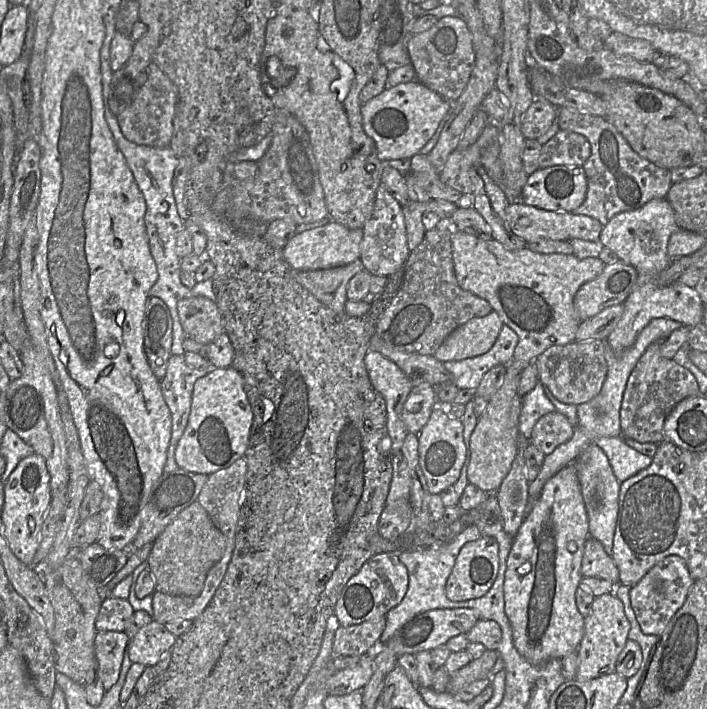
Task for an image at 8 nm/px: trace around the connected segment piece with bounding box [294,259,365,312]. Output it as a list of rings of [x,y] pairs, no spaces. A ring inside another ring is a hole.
[[[360,259],[330,269],[294,271],[294,277],[316,299],[335,312],[345,312],[347,285],[365,267]]]

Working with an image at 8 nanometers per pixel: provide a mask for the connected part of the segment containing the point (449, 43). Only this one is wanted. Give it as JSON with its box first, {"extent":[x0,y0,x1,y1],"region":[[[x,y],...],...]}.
{"extent":[407,15,475,103],"region":[[[460,15],[442,17],[428,30],[412,35],[407,49],[415,80],[450,103],[462,94],[475,65],[475,50],[472,35]]]}

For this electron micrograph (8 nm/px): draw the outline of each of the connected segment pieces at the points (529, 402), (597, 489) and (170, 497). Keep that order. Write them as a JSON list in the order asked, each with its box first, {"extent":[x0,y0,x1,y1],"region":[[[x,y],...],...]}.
[{"extent":[518,380,556,438],"region":[[[538,380],[535,387],[522,397],[518,429],[523,438],[531,438],[533,428],[540,417],[556,411],[556,408],[544,393],[544,386]]]},{"extent":[576,443,620,555],"region":[[[595,443],[584,447],[576,459],[576,469],[588,516],[590,536],[600,541],[607,554],[611,555],[619,511],[620,482],[615,477],[606,454]]]},{"extent":[127,469,207,551],"region":[[[176,469],[173,473],[163,473],[152,489],[141,527],[127,551],[138,550],[145,545],[152,544],[181,511],[197,501],[207,479],[206,474],[192,473],[183,469]]]}]

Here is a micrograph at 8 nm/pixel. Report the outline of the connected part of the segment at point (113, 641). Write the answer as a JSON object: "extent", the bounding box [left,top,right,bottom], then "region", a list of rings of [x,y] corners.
{"extent":[94,631,131,691],"region":[[[100,631],[94,639],[96,675],[105,691],[118,680],[131,635],[126,631]]]}

